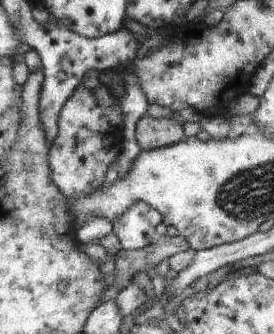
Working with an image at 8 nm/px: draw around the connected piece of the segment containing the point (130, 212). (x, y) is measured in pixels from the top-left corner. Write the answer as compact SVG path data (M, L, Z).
M138 201L111 222L122 250L134 251L144 249L157 240L156 227L163 221L162 214L157 209L146 202Z

